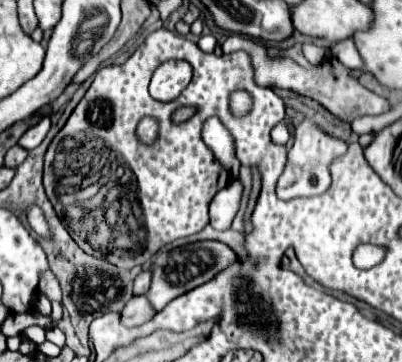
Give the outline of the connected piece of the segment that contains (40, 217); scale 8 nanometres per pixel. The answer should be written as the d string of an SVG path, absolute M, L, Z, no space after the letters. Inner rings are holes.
M29 205L29 207L27 207L27 217L29 217L31 229L33 229L39 237L43 237L43 239L53 239L53 231L51 231L47 219L45 219L45 213L43 213L37 205Z

